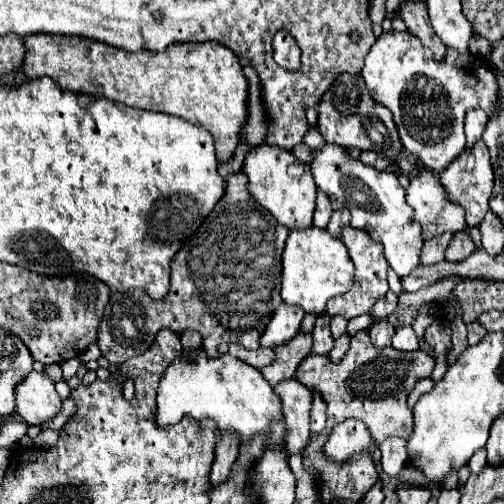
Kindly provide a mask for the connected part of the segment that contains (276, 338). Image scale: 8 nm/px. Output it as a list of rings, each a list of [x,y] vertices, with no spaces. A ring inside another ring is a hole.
[[[280,303],[280,307],[276,309],[274,317],[270,319],[260,345],[262,347],[276,347],[282,343],[288,343],[298,331],[300,331],[300,323],[304,319],[304,311],[300,311],[300,307],[292,307],[286,303]]]

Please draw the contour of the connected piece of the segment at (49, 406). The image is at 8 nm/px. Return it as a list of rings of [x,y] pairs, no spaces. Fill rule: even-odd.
[[[32,371],[20,387],[16,387],[16,411],[24,421],[40,425],[62,409],[62,399],[54,389],[54,381],[44,373]]]

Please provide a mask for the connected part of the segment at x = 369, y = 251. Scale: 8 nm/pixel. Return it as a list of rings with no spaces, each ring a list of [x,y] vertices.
[[[344,227],[342,231],[342,241],[344,245],[348,247],[348,253],[350,253],[350,259],[356,267],[356,275],[354,275],[354,285],[350,287],[348,293],[344,295],[338,295],[334,297],[328,307],[326,307],[326,313],[328,315],[342,315],[346,319],[352,319],[356,315],[362,315],[362,313],[368,313],[370,307],[388,293],[388,279],[386,279],[386,271],[388,271],[388,261],[384,257],[384,249],[380,247],[380,243],[372,241],[372,237],[362,231],[362,229],[354,229],[354,227]]]

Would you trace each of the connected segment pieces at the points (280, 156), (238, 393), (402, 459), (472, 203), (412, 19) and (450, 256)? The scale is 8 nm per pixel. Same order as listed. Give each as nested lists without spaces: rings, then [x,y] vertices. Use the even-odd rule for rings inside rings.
[[[260,145],[250,149],[244,159],[244,173],[248,175],[248,191],[260,205],[264,205],[280,225],[286,229],[308,229],[312,227],[312,213],[316,203],[316,183],[308,165],[300,163],[292,151],[284,151],[282,147]]]
[[[204,347],[198,349],[194,359],[190,357],[190,351],[182,351],[182,355],[170,363],[160,379],[156,403],[156,421],[160,427],[174,423],[170,421],[170,409],[180,409],[182,415],[176,415],[176,419],[194,417],[202,421],[206,417],[212,417],[218,423],[220,431],[234,429],[240,435],[240,441],[248,441],[258,433],[268,433],[272,421],[282,419],[280,397],[256,367],[246,365],[228,353],[212,359],[206,355]]]
[[[386,439],[384,443],[380,443],[380,451],[382,451],[382,469],[388,475],[396,475],[408,459],[408,449],[406,449],[406,439]]]
[[[478,139],[470,149],[464,151],[464,155],[460,155],[460,159],[452,161],[440,175],[440,183],[444,185],[448,199],[462,205],[466,211],[466,223],[470,227],[478,227],[486,215],[488,207],[488,199],[494,187],[494,173],[492,173],[492,163],[490,163],[490,155],[488,155],[488,147],[482,139]]]
[[[402,1],[398,17],[406,23],[408,31],[422,41],[422,45],[434,51],[434,57],[438,61],[444,59],[446,47],[444,43],[440,43],[438,35],[432,31],[432,25],[428,23],[428,7],[424,1]]]
[[[460,231],[454,235],[446,249],[446,261],[464,261],[474,251],[474,241],[468,231]]]

